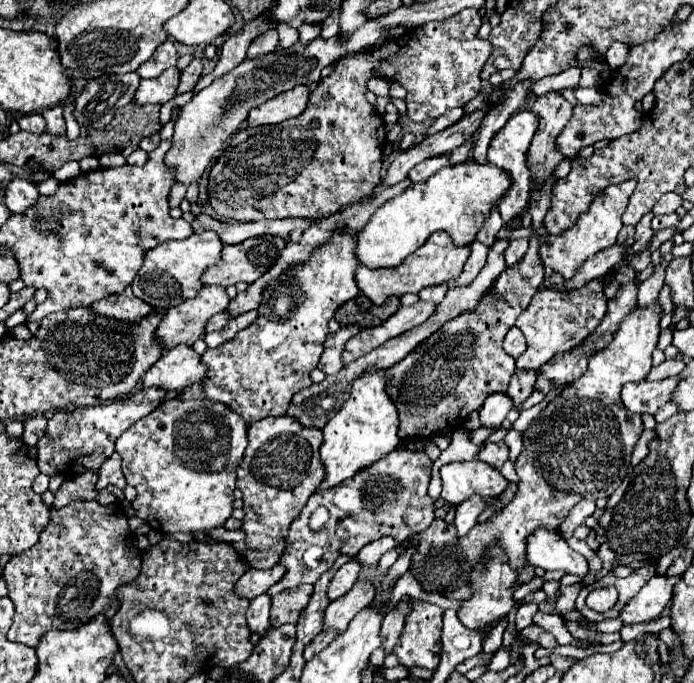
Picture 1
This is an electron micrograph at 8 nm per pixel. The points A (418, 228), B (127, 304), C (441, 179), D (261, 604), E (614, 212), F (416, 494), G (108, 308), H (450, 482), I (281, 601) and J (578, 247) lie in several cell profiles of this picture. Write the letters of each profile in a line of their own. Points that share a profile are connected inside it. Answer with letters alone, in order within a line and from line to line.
A C
B G
D
E J
F
H
I

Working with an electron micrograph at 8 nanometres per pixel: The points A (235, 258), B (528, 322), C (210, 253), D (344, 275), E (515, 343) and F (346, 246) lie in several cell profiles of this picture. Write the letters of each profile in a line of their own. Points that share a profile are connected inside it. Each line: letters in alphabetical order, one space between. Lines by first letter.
A
B
C
D F
E

